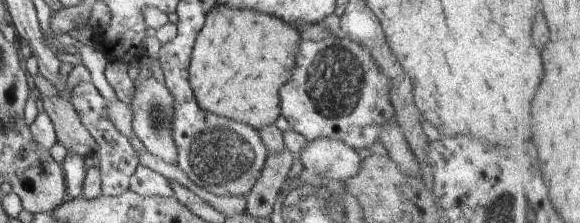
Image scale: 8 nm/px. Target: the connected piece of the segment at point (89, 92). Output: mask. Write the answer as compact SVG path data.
M81 82L75 86L70 93L70 102L79 114L80 120L87 128L87 131L89 131L93 139L97 142L102 195L120 196L130 189L132 173L139 165L137 153L133 150L131 143L128 141L128 137L124 136L118 130L118 125L110 120L107 100L99 94L99 91L92 82Z

